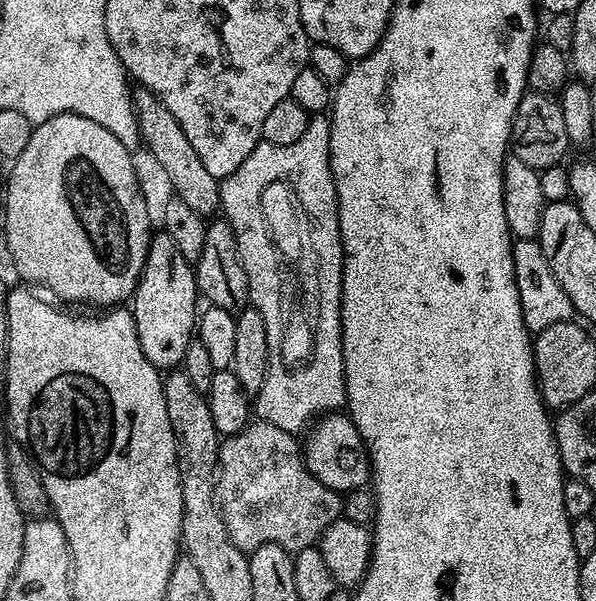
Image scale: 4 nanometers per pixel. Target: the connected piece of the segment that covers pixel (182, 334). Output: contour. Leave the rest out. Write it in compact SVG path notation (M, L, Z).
M165 233L152 234L143 272L135 286L129 310L135 316L141 353L145 353L145 357L149 357L155 367L175 369L182 364L185 349L189 349L197 331L195 299L197 300L197 288L193 264L181 257L181 249L177 249L173 237Z

